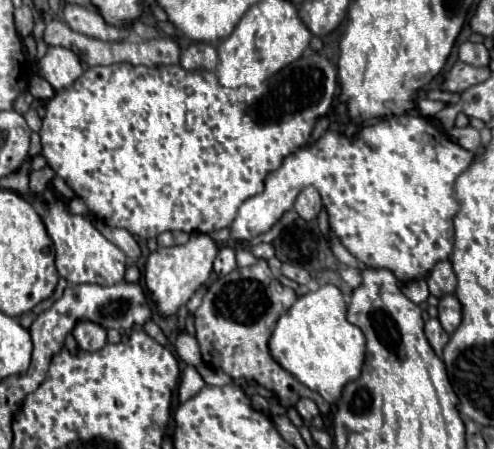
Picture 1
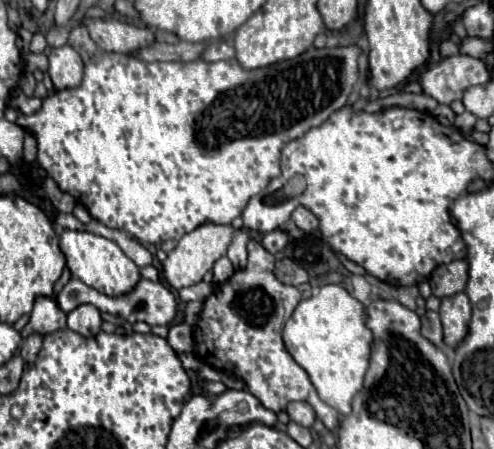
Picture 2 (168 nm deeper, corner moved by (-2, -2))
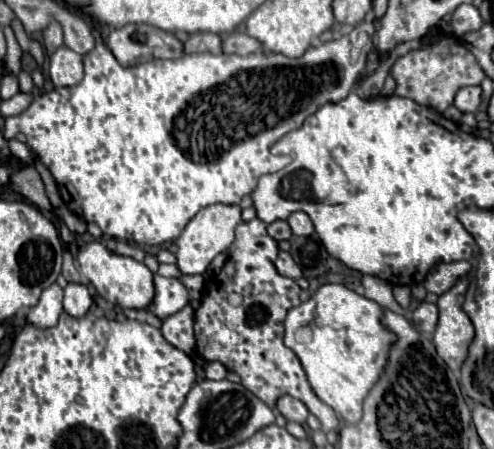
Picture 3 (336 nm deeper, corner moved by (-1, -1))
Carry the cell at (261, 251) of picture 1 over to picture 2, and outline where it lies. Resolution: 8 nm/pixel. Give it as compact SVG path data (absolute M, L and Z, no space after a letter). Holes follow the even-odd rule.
M277 228L277 230L273 230L273 232L267 232L267 234L263 234L263 238L261 238L261 244L263 244L271 254L281 252L287 242L289 242L289 234L287 234L285 230L281 230L281 228Z

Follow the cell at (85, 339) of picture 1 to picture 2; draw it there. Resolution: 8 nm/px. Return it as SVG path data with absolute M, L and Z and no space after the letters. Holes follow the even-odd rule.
M81 304L67 314L67 326L81 336L95 336L101 330L101 314L91 304Z

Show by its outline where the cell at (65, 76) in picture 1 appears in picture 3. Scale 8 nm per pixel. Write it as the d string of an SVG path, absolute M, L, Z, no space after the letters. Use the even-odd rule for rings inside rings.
M60 47L50 55L50 79L56 87L70 87L78 85L84 75L82 55L70 51L68 47Z

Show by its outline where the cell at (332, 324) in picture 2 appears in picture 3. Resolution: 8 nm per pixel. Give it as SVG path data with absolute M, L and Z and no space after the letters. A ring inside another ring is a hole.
M322 285L308 301L290 309L284 321L284 345L300 359L314 393L346 423L358 423L362 401L378 381L388 347L396 339L380 323L382 307L344 285Z

